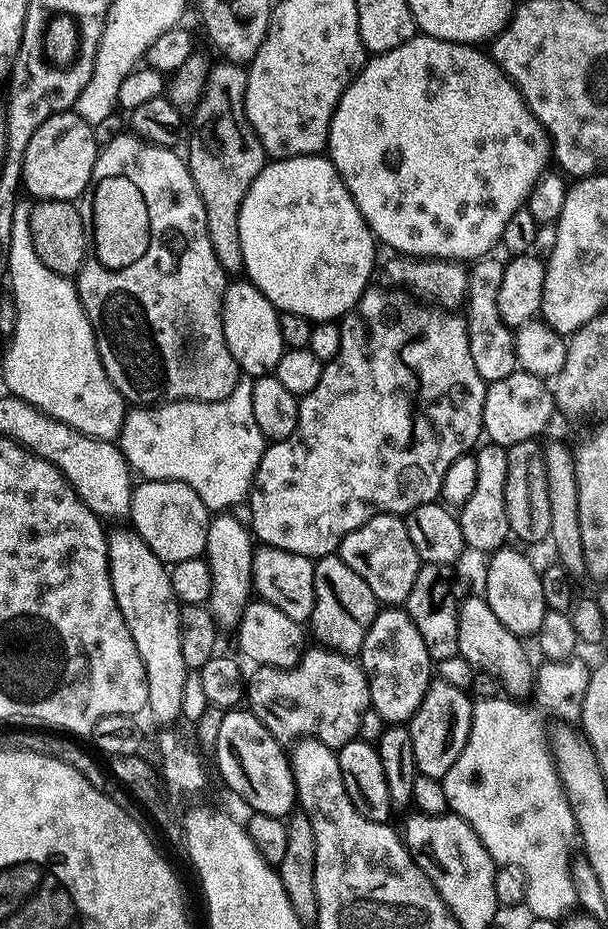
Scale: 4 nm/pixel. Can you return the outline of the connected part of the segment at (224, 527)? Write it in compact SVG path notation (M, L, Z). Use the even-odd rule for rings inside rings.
M216 514L209 519L208 533L204 556L210 566L212 579L212 593L207 607L212 609L212 616L221 629L231 629L239 621L244 607L253 595L252 587L252 554L254 551L254 537L249 525L244 524L236 514Z

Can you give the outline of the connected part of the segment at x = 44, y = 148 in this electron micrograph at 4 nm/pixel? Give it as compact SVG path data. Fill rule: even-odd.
M74 110L59 112L38 130L34 130L34 138L30 138L30 146L26 146L24 155L23 191L36 196L37 201L66 200L79 201L79 196L89 191L92 184L92 171L98 151L93 125L86 123Z

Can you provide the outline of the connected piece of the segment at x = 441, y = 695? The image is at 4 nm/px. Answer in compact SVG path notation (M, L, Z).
M436 678L429 684L418 710L406 724L417 773L443 781L450 766L458 762L458 754L462 754L467 731L472 725L473 701L468 700L468 695L459 683L453 681L451 684Z

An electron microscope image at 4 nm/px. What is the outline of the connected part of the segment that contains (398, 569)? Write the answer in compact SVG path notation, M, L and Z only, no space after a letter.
M396 514L371 516L365 524L348 532L338 555L366 586L370 586L377 601L384 606L400 606L407 601L422 567L418 550L414 550L414 542L410 542L408 525Z

